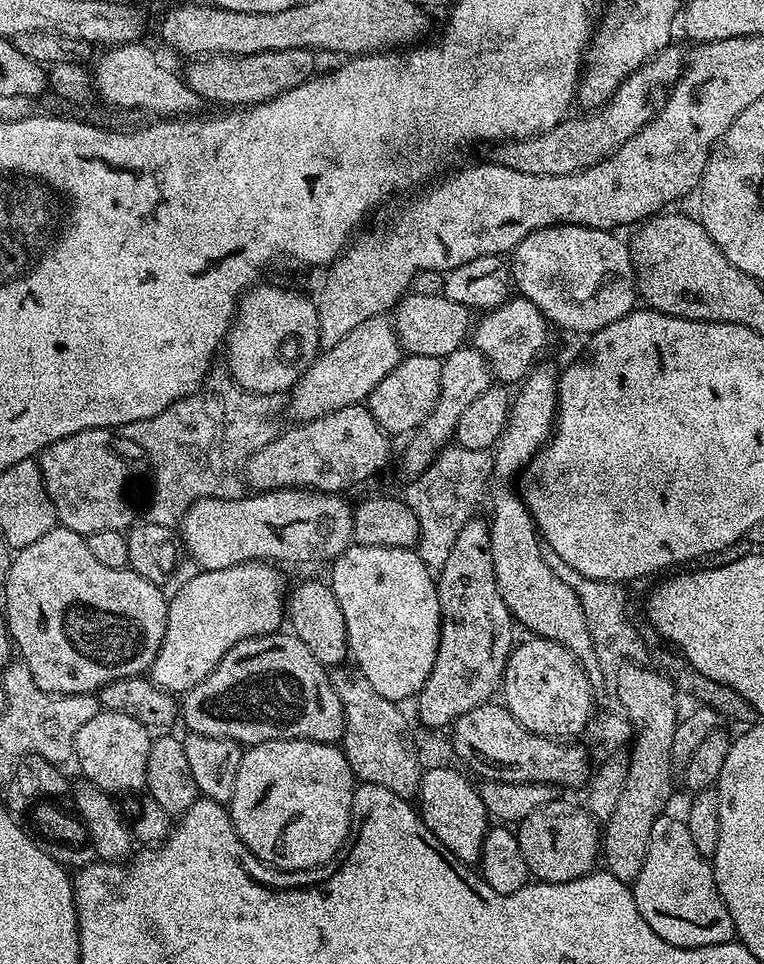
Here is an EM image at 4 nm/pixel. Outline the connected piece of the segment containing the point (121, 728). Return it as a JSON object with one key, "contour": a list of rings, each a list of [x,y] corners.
{"contour":[[[101,710],[88,722],[82,722],[77,736],[73,740],[73,750],[75,752],[74,764],[80,767],[80,772],[85,777],[87,783],[101,788],[109,794],[116,792],[136,792],[139,793],[146,785],[146,764],[150,758],[150,746],[154,739],[153,733],[142,722],[134,718],[129,718],[127,714],[114,714]]]}

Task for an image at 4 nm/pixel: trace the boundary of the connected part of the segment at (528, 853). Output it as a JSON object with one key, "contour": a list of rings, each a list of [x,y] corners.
{"contour":[[[554,798],[546,806],[538,806],[538,810],[521,820],[515,829],[522,858],[526,858],[529,873],[537,881],[546,884],[570,882],[597,867],[602,852],[602,828],[587,808],[576,804]]]}

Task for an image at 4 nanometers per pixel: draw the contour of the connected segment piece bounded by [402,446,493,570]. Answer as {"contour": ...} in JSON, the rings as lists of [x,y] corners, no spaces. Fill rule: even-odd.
{"contour":[[[445,446],[402,493],[403,499],[414,510],[414,518],[420,527],[418,551],[429,569],[439,570],[444,565],[450,549],[454,547],[454,538],[458,538],[458,530],[462,530],[462,526],[477,515],[476,507],[486,496],[492,459],[493,453],[488,450]]]}

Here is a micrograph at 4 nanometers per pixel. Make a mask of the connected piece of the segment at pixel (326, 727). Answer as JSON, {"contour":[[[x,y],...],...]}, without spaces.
{"contour":[[[284,630],[239,640],[205,680],[183,693],[182,724],[183,720],[191,734],[226,738],[241,746],[271,740],[313,740],[339,745],[344,738],[344,711],[332,685],[329,669],[320,664],[306,646],[302,646],[298,637]]]}

